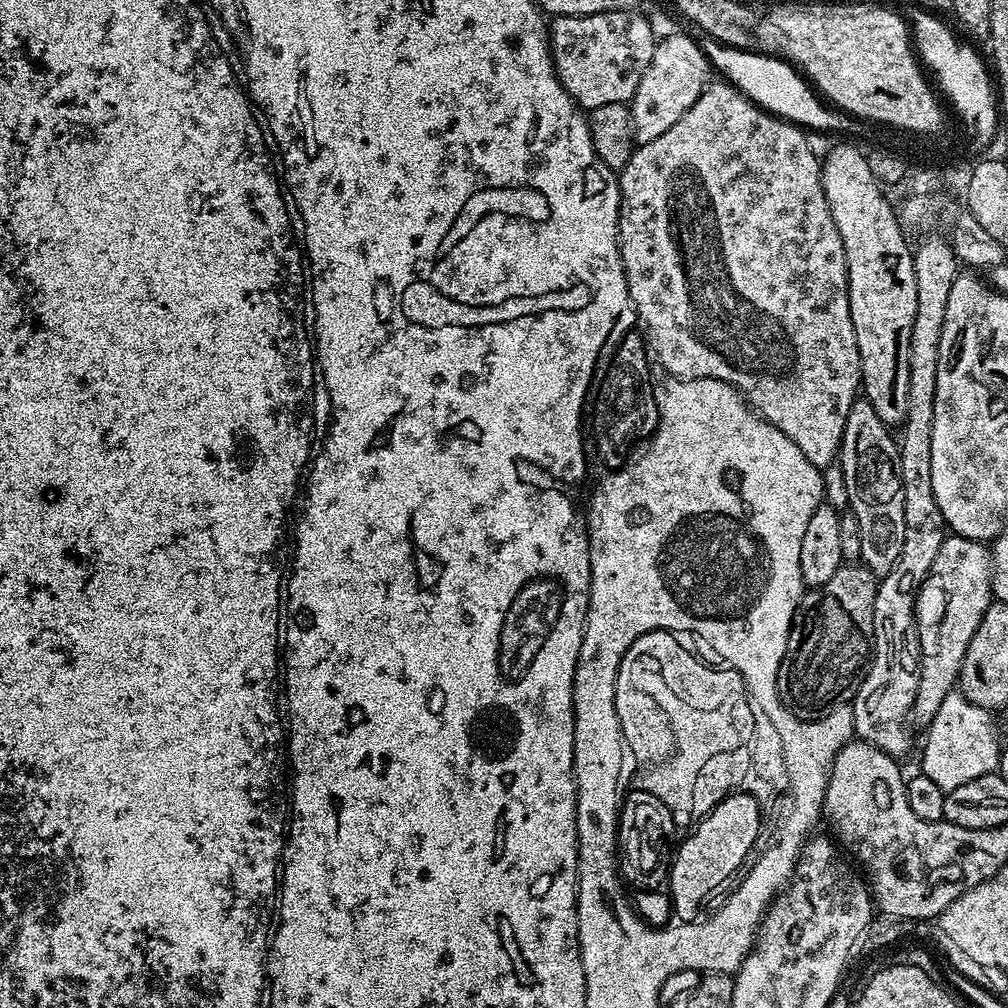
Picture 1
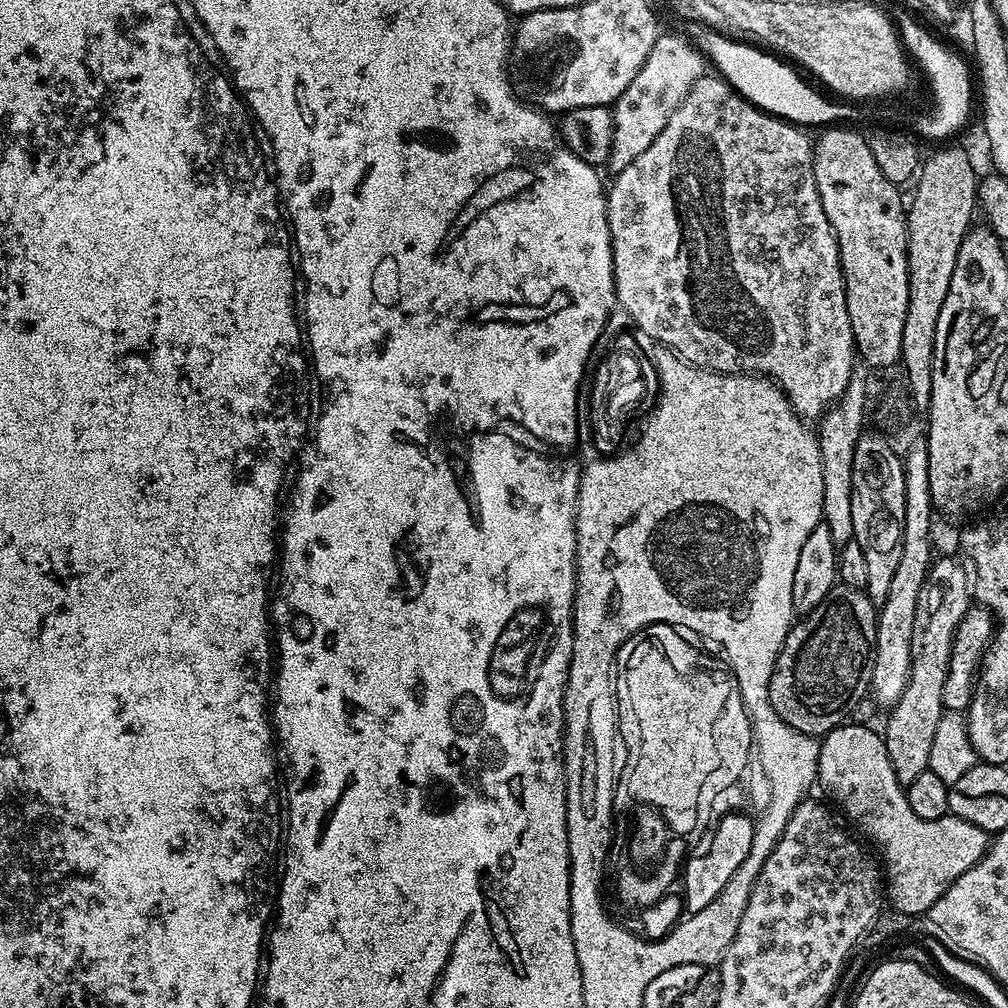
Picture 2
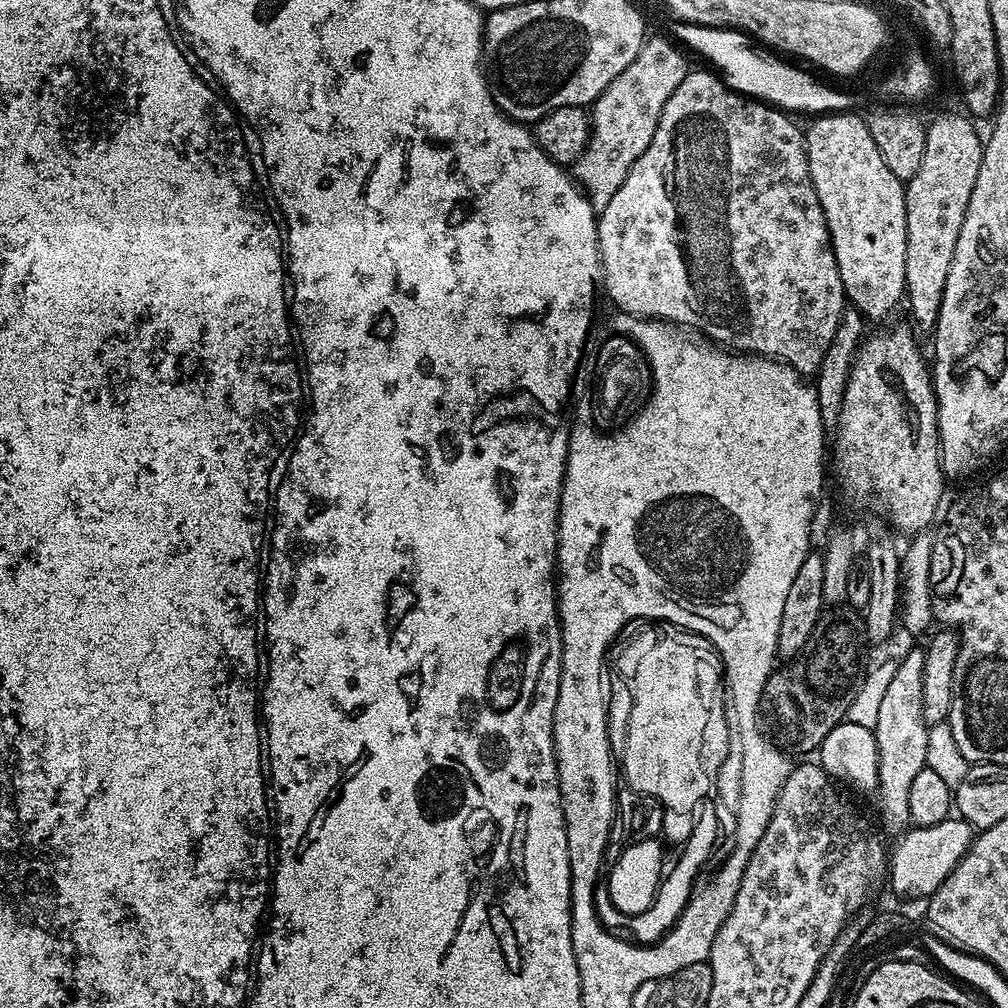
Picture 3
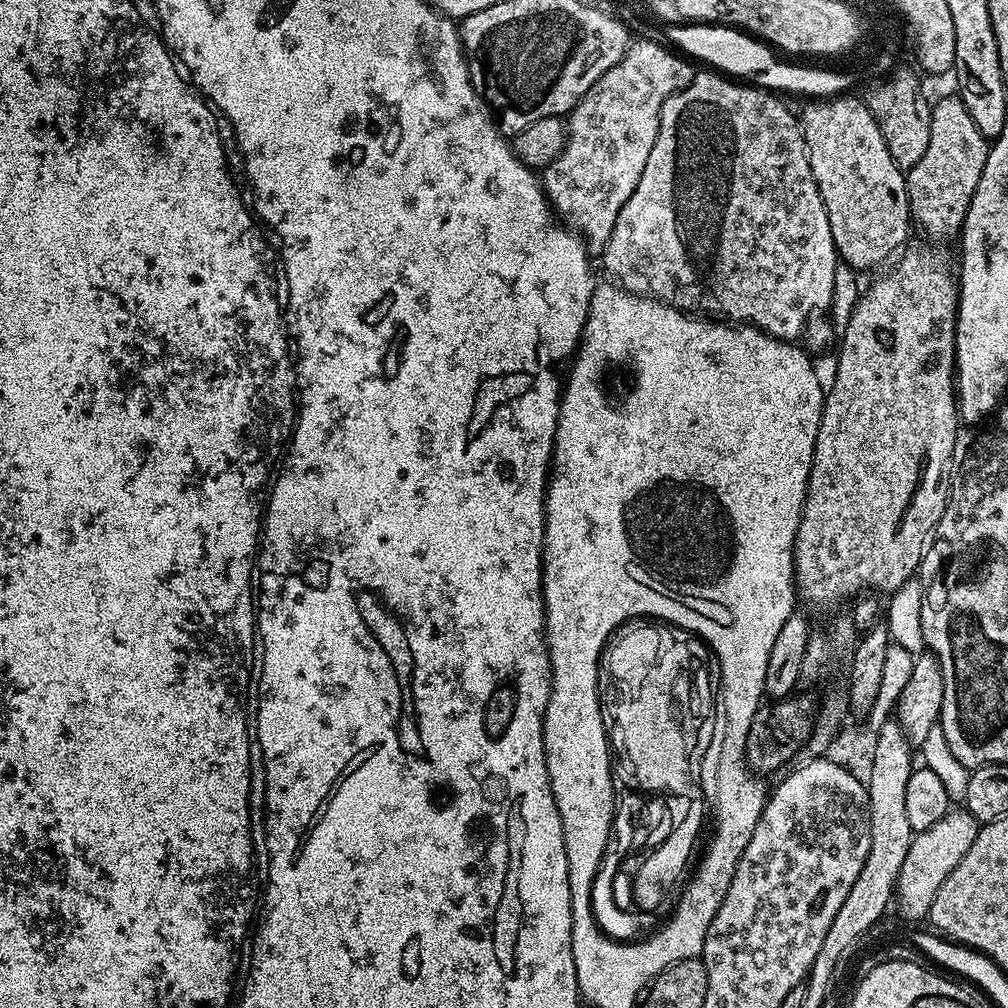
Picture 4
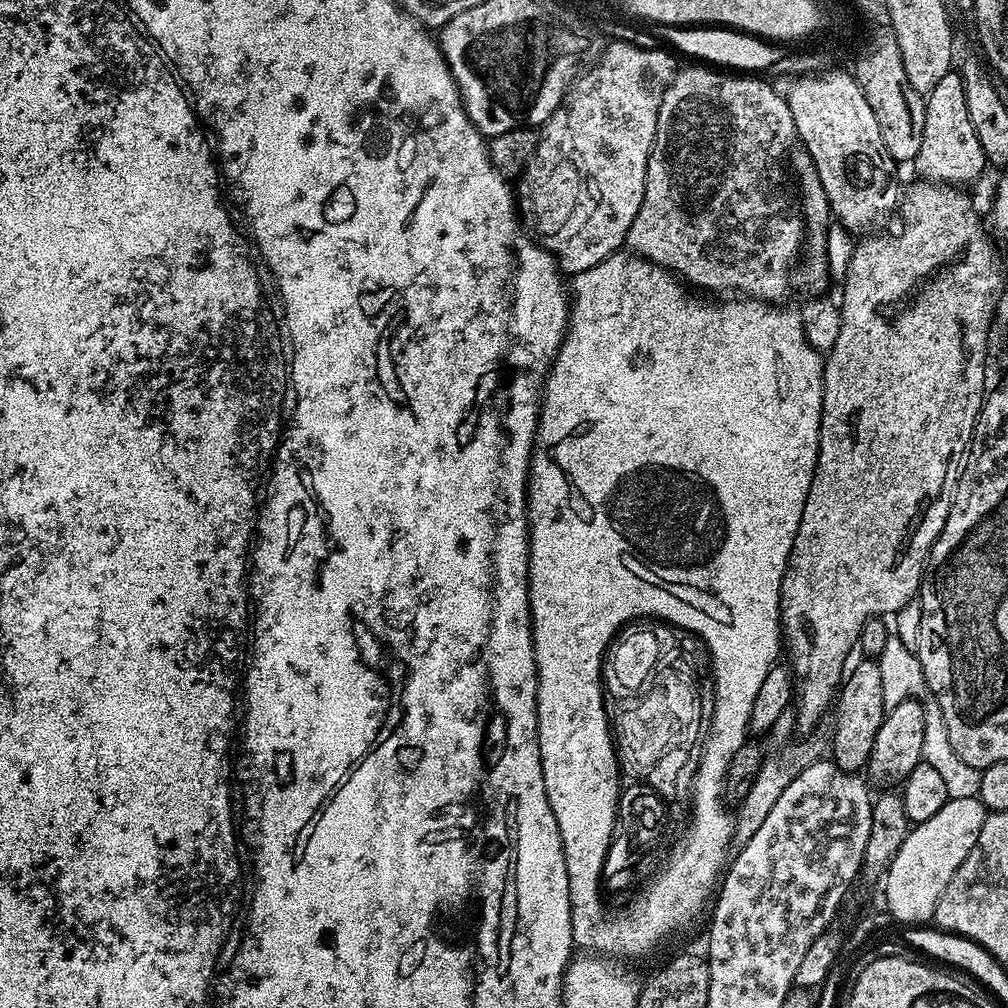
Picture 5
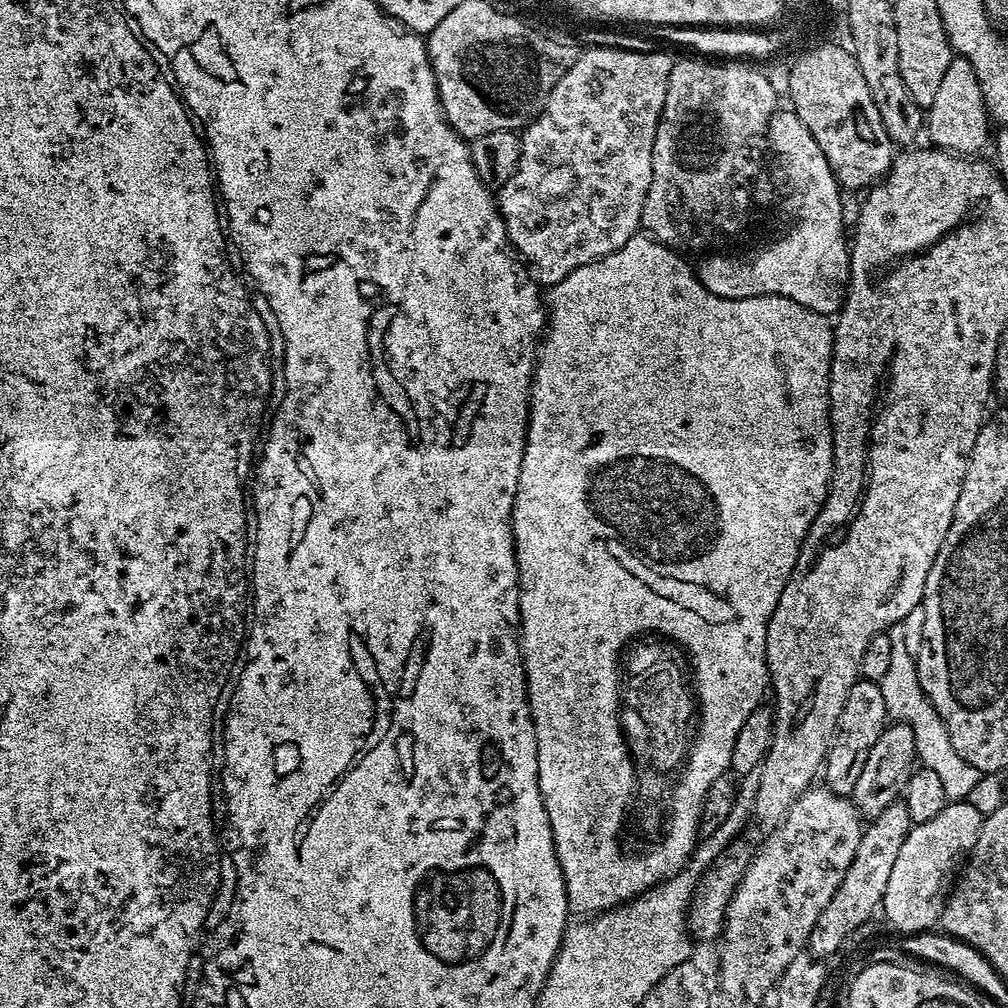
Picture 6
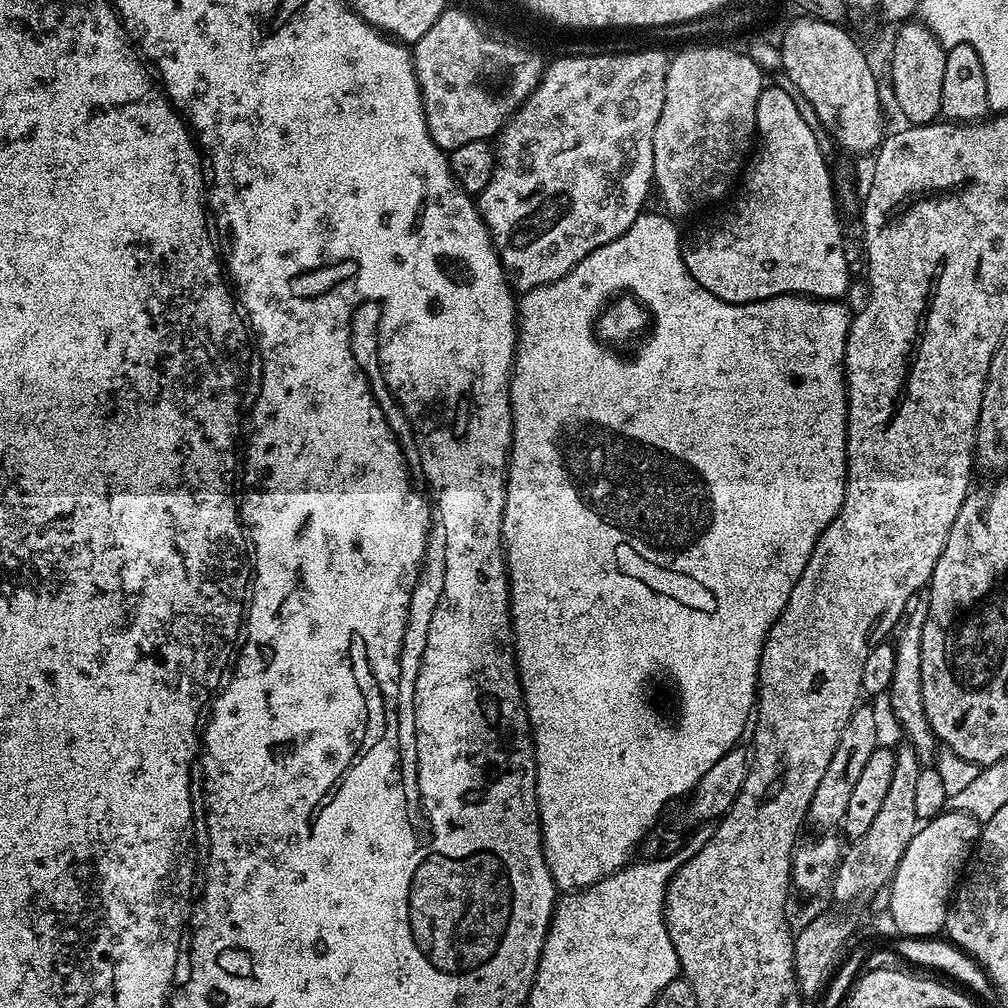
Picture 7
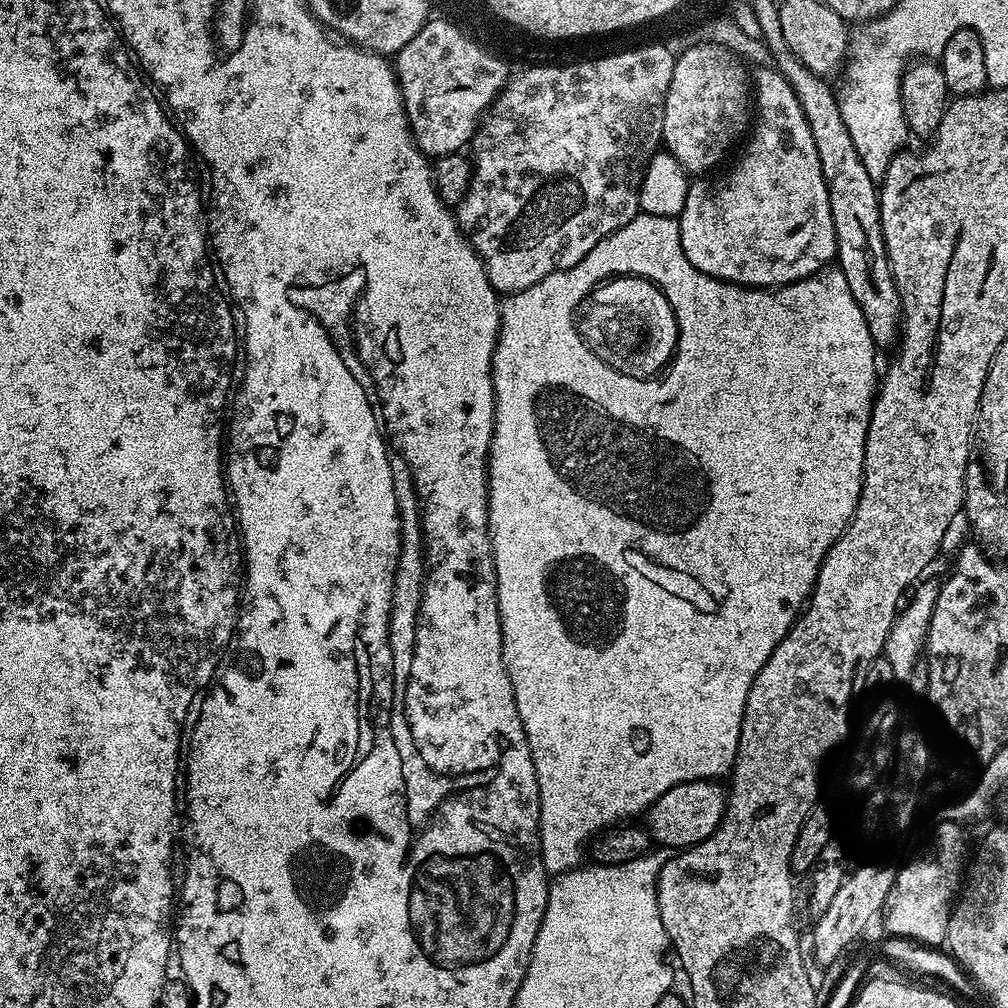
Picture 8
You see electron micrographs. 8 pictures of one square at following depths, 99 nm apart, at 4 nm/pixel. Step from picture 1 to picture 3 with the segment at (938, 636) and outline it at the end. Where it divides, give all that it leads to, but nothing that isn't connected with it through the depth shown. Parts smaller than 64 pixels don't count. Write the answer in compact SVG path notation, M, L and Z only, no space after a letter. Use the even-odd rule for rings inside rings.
M912 648L901 659L899 658L894 670L894 678L890 678L890 686L887 687L885 694L882 696L882 702L879 703L878 722L875 726L876 745L878 746L878 782L876 783L876 792L880 796L880 820L889 828L890 831L900 834L909 827L910 824L910 785L913 784L914 778L926 767L927 762L927 736L929 725L925 724L922 716L922 666L924 665L924 648Z

